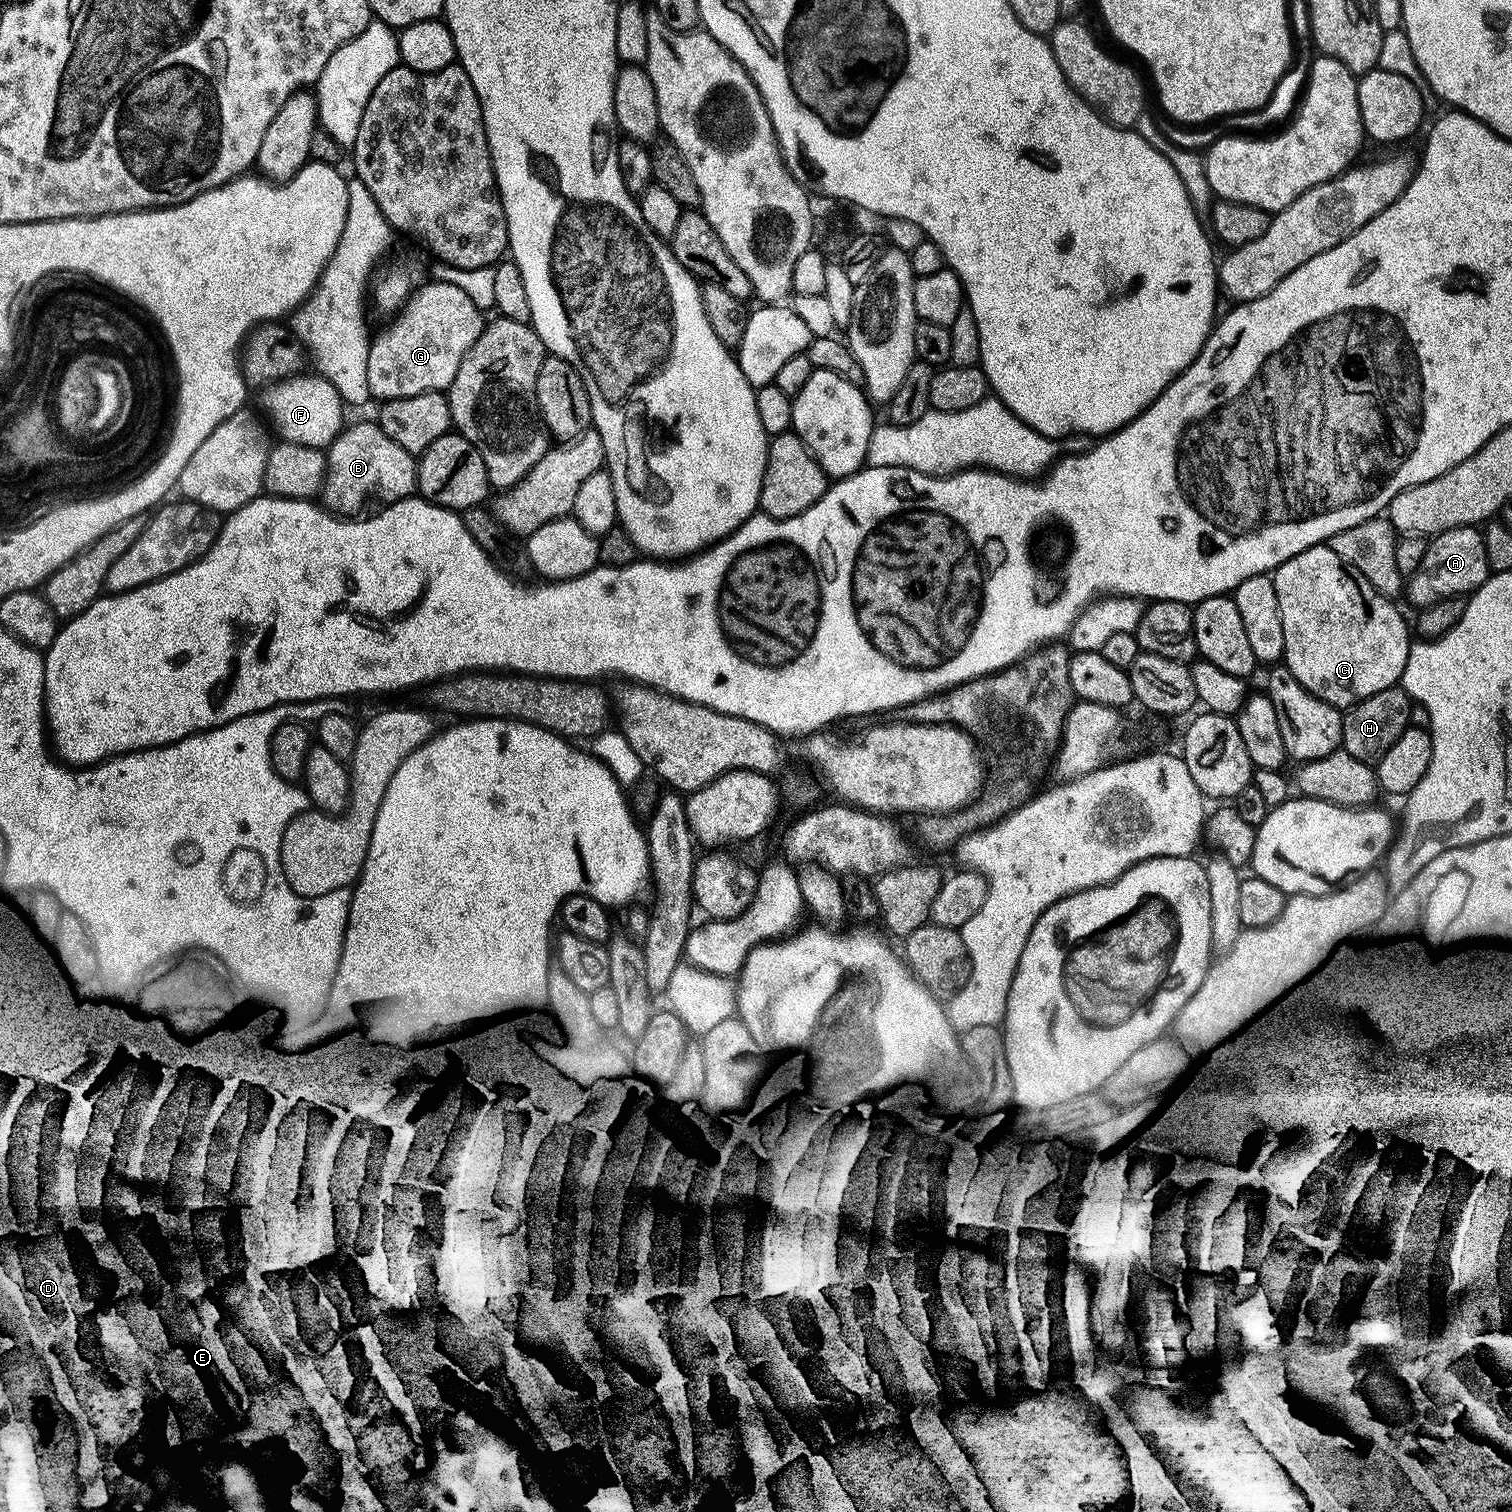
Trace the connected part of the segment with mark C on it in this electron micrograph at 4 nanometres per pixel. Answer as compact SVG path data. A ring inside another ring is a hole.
M1327 543L1316 544L1313 548L1302 550L1302 554L1294 554L1294 558L1279 564L1271 573L1271 577L1274 582L1274 591L1278 593L1278 610L1282 614L1282 635L1286 638L1283 667L1288 668L1290 674L1294 674L1294 678L1298 678L1298 682L1302 682L1302 686L1306 686L1306 690L1310 690L1310 694L1322 698L1322 702L1332 704L1338 709L1347 710L1359 700L1370 698L1370 694L1378 694L1378 690L1394 688L1400 684L1400 675L1406 670L1406 662L1408 661L1409 621L1407 624L1403 614L1392 605L1395 603L1378 590L1374 590L1374 586L1370 586L1370 582L1366 582L1366 578L1362 578L1362 574L1358 574L1358 570L1354 570L1354 566L1342 562L1342 558L1338 558L1338 554L1334 554L1334 550L1328 547Z

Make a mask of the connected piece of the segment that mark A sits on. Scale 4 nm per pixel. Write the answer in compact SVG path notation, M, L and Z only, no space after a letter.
M1469 526L1466 528L1451 528L1445 532L1437 532L1435 536L1428 540L1428 549L1425 557L1422 558L1422 566L1414 570L1412 576L1406 580L1406 597L1412 604L1416 604L1417 609L1430 606L1434 602L1442 602L1442 598L1451 596L1467 597L1469 594L1489 583L1490 569L1486 562L1486 542L1484 533L1479 527Z

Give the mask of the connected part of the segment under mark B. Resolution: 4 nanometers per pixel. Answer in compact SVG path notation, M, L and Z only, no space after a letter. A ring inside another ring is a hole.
M379 423L352 424L326 448L328 469L322 489L322 504L329 512L352 518L367 500L384 500L385 505L408 500L416 492L417 457L402 450L394 438L386 438Z

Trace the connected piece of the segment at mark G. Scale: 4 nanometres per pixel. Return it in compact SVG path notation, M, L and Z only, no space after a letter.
M444 280L437 284L421 283L404 307L385 323L388 325L377 336L375 333L371 337L366 374L373 397L383 402L394 398L410 398L414 394L444 392L454 382L454 376L458 374L458 368L462 366L462 360L466 358L470 346L478 342L485 323L486 316L480 313L479 306L472 301L472 296L466 289L459 288L456 284L447 284Z

